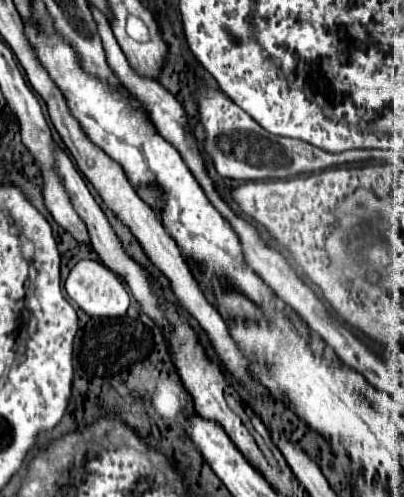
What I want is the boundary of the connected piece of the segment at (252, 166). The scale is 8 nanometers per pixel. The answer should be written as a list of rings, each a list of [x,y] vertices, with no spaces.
[[[201,87],[195,93],[197,105],[199,105],[199,119],[207,131],[205,149],[221,177],[239,179],[239,181],[257,181],[257,179],[285,179],[295,177],[299,173],[313,173],[321,171],[333,165],[343,163],[355,163],[355,161],[369,161],[379,159],[385,161],[385,151],[373,151],[373,149],[355,149],[345,153],[327,153],[319,147],[313,147],[305,141],[287,139],[273,135],[265,131],[251,115],[247,115],[241,107],[237,107],[225,93],[213,91],[209,87]]]

